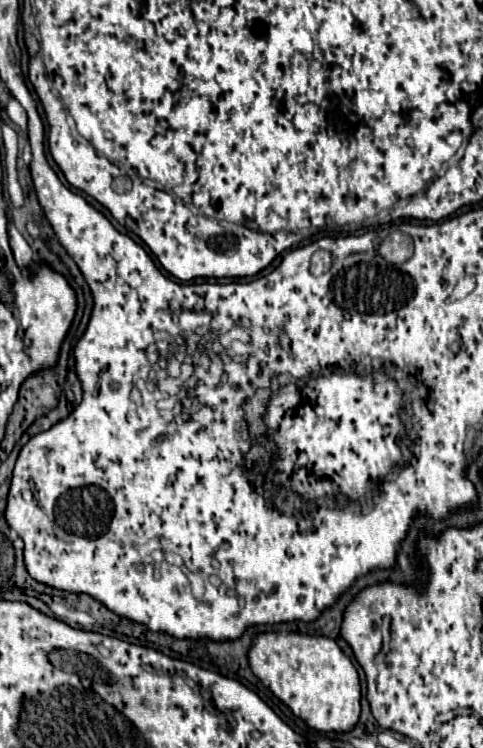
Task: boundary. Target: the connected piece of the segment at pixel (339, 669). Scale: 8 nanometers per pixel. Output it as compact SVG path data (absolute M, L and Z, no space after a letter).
M260 634L248 654L252 672L300 720L318 732L350 732L360 718L360 678L352 660L326 636Z

